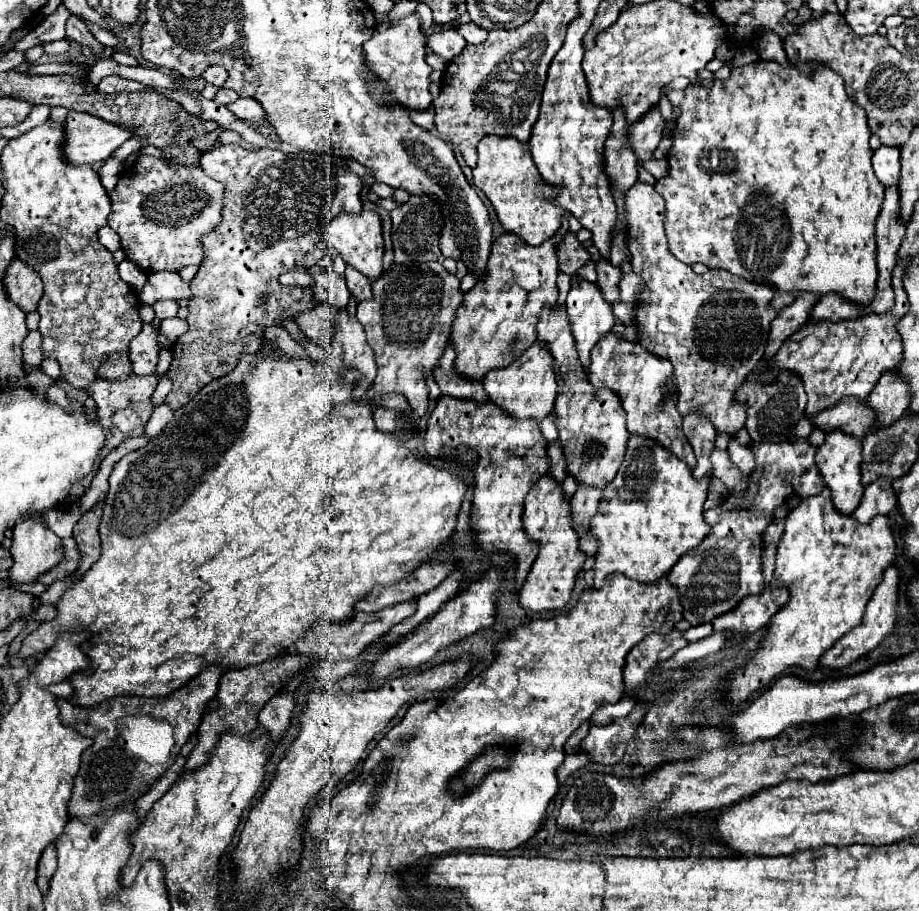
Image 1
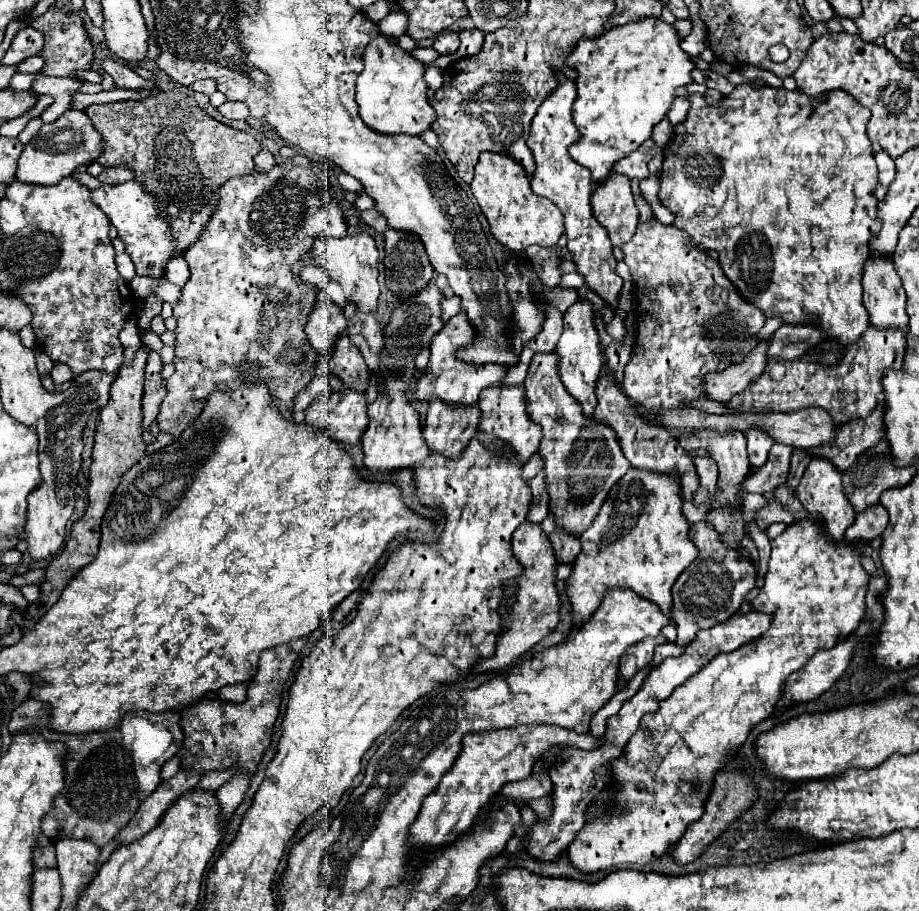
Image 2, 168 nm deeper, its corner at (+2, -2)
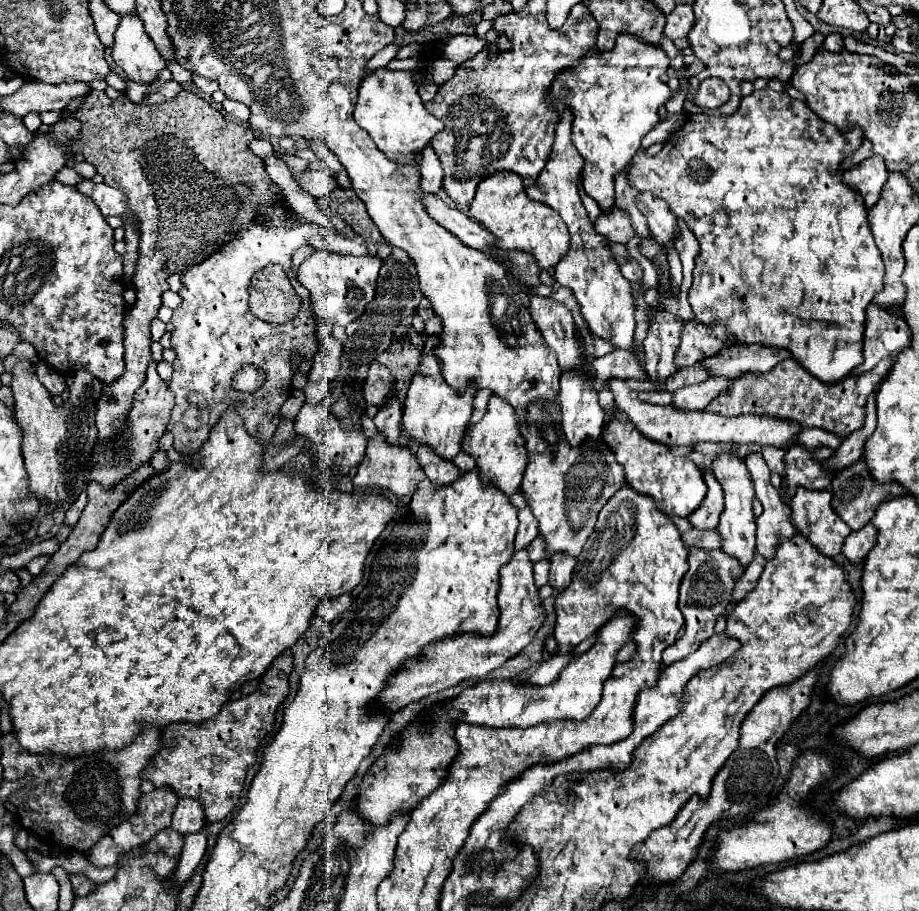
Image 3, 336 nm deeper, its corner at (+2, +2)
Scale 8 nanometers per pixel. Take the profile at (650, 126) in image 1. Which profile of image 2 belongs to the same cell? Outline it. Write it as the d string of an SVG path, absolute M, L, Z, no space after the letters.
M648 138L636 152L632 152L632 156L626 156L624 160L616 162L616 174L622 174L626 178L636 178L636 180L642 180L642 178L648 178L650 172L648 172L648 160L654 158L658 152L658 146L652 138Z

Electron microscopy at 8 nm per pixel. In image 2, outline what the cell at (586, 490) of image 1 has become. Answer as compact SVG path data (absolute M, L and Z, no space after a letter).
M558 528L550 534L550 544L552 544L552 550L554 550L558 564L574 564L576 562L576 556L580 552L580 540L566 536Z

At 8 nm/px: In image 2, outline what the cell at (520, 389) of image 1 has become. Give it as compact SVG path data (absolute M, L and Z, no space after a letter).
M490 386L480 392L478 400L480 408L480 424L478 430L490 434L508 446L510 454L516 458L518 464L526 464L530 456L536 452L536 444L540 444L540 428L528 420L528 412L524 412L524 388L516 386Z

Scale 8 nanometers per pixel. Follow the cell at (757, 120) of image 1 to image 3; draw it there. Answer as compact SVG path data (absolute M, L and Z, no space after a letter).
M764 88L764 90L754 90L750 96L744 96L740 108L732 116L708 116L708 114L688 116L686 124L674 134L670 134L670 140L654 158L648 156L644 150L638 150L628 168L632 186L636 186L640 192L652 192L654 196L666 200L668 208L688 224L688 228L694 232L696 240L700 242L702 254L696 256L694 282L688 292L696 320L712 328L714 336L724 342L726 340L738 344L758 342L764 346L786 348L792 352L794 360L802 368L806 368L812 376L828 384L846 378L852 372L852 368L862 364L866 306L872 302L874 294L882 290L882 278L884 278L884 262L880 258L880 250L876 248L876 242L872 240L872 230L868 228L868 208L864 208L864 198L854 188L846 188L846 184L842 182L844 170L840 170L842 162L862 146L862 140L864 140L864 132L860 132L860 128L850 128L848 132L840 132L834 124L820 120L820 116L816 116L806 102L794 100L786 92L774 92L770 88Z

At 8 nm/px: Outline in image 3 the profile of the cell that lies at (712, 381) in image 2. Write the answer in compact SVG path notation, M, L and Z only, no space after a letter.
M709 376L704 382L684 386L674 392L672 404L676 408L686 408L686 410L696 410L696 408L706 408L710 400L714 400L722 390L732 384L730 378L720 376Z

